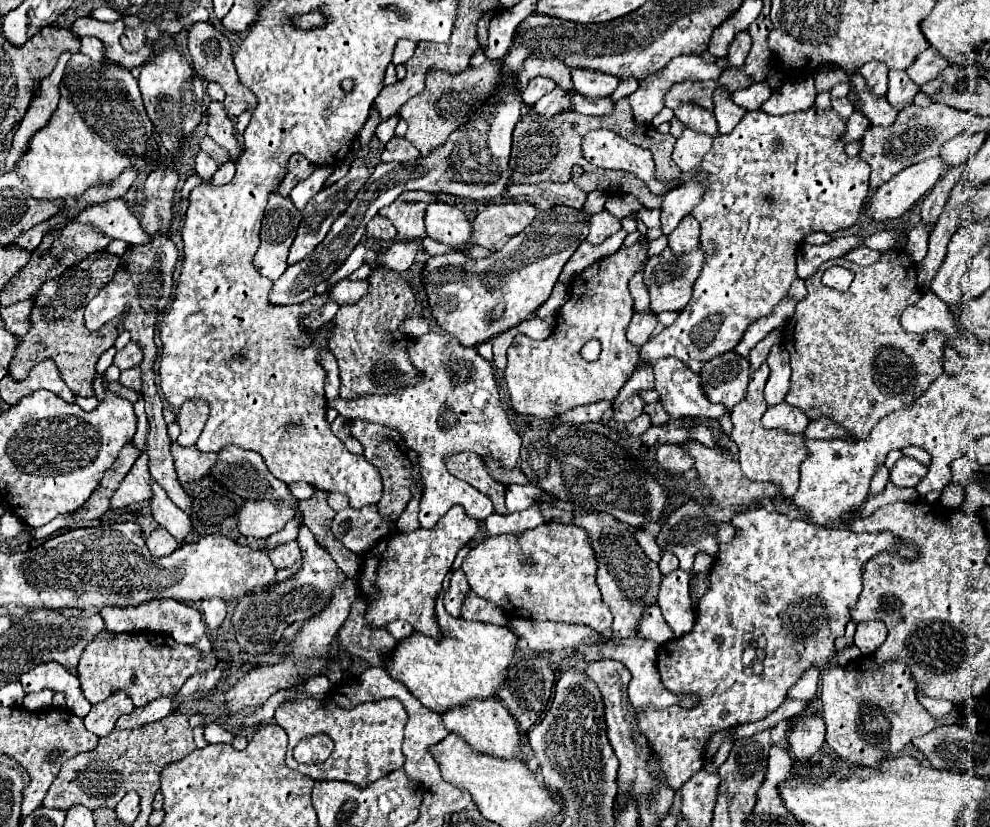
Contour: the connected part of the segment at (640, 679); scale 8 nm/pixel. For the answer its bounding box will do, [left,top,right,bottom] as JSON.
[577,638,699,710]

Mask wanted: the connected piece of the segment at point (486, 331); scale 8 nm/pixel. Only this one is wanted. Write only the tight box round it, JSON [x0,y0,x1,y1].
[421,206,587,346]

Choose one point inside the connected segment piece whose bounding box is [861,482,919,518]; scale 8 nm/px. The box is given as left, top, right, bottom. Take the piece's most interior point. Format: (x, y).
(891, 494)

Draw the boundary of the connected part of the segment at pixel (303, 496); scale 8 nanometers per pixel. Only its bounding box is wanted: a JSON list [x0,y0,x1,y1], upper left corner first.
[289,482,315,500]

